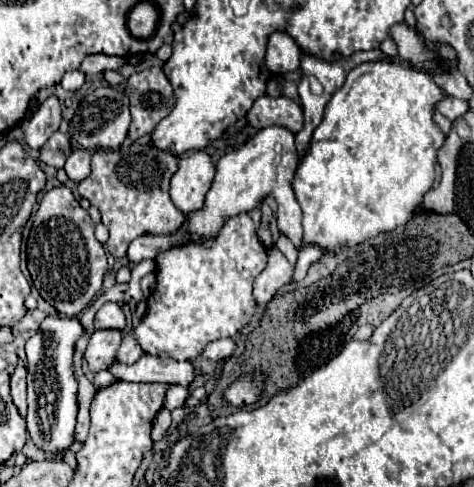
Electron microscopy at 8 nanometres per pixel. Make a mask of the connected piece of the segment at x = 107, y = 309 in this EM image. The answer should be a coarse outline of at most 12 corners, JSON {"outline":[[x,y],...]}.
{"outline":[[104,303],[94,317],[94,329],[126,327],[124,311]]}

